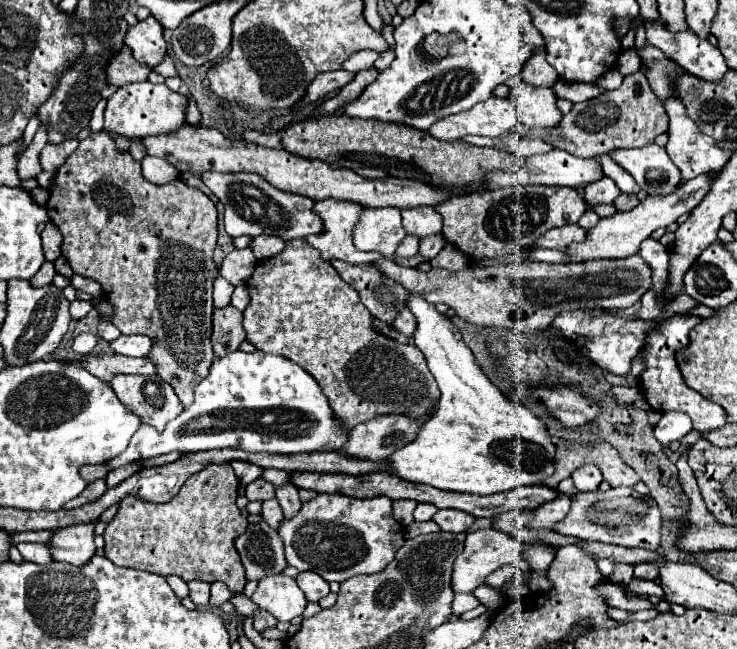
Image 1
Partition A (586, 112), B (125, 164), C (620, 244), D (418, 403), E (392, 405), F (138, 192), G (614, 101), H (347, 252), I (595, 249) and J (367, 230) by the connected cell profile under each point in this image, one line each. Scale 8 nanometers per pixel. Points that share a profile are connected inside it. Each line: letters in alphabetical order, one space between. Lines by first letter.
A G
B F
C I
D E
H
J

